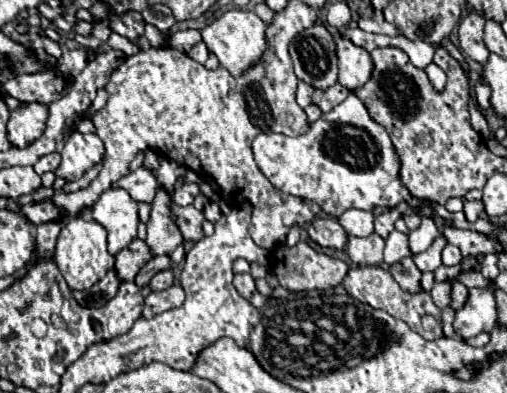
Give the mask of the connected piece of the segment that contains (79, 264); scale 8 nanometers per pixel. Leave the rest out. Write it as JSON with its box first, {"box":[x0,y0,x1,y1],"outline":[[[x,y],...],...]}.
{"box":[54,216,114,290],"outline":[[[82,216],[72,218],[60,232],[56,252],[54,252],[54,262],[60,268],[66,284],[72,290],[88,290],[94,286],[100,278],[106,276],[108,270],[114,268],[114,256],[108,254],[106,248],[106,232],[104,226],[96,224],[94,220],[84,220]]]}

